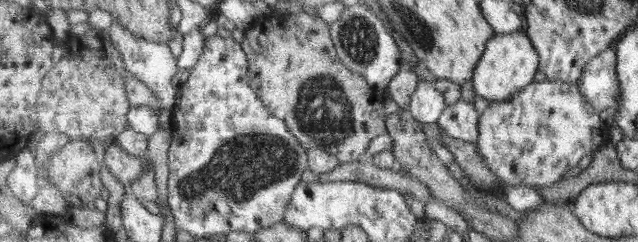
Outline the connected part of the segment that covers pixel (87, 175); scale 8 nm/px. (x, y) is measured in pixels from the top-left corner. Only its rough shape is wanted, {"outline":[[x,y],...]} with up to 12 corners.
{"outline":[[70,140],[46,175],[73,208],[103,190],[101,162],[88,140]]}

